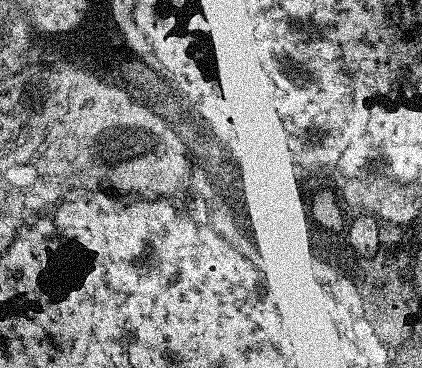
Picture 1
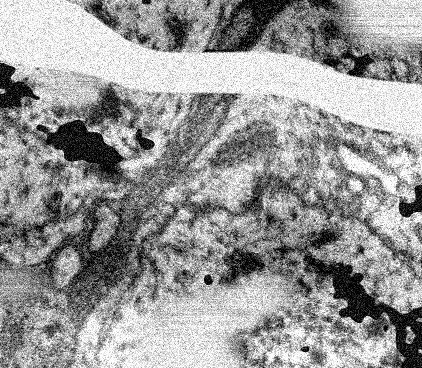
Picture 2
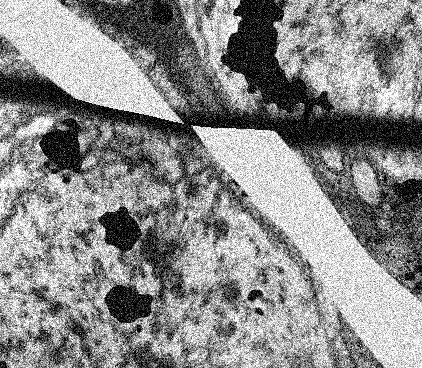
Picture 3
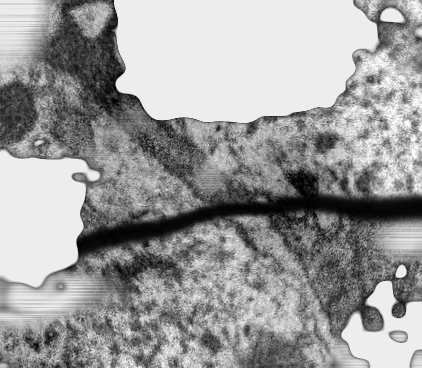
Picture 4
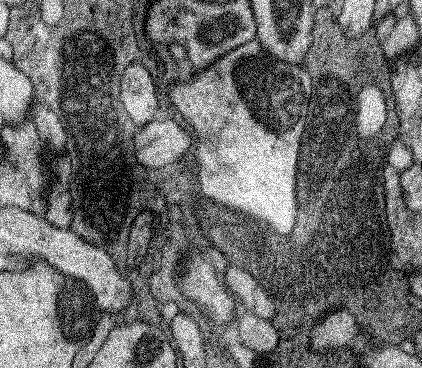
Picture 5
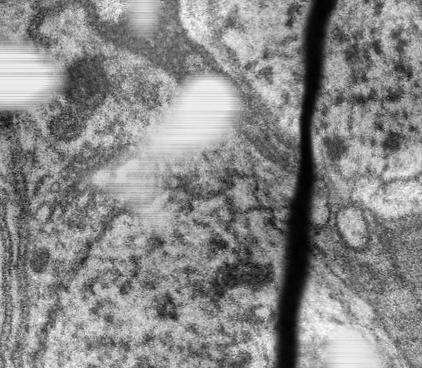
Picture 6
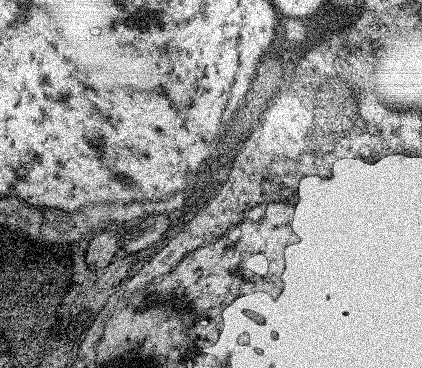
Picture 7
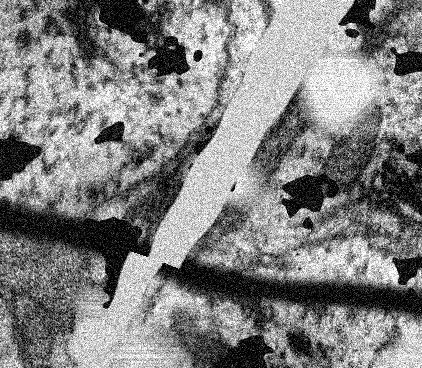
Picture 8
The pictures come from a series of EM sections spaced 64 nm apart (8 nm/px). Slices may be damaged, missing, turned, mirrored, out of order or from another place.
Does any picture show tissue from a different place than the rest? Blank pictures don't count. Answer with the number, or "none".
5

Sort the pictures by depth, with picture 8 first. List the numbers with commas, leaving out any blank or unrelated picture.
8, 7, 4, 6, 3, 2, 1

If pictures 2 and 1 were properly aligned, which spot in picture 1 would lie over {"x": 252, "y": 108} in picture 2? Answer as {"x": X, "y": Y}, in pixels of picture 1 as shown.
{"x": 117, "y": 113}

